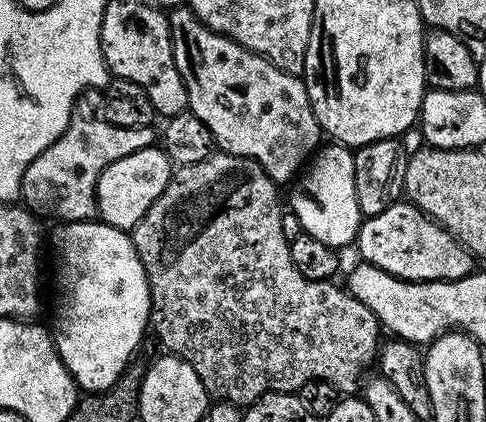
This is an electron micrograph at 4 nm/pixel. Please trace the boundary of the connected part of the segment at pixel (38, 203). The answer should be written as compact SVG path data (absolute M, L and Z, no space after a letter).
M87 93L79 94L72 105L72 115L68 126L26 168L20 185L20 198L23 205L37 216L53 214L61 223L86 222L97 217L96 185L98 176L114 160L122 160L122 156L130 156L130 152L138 152L142 148L153 145L158 134L152 126L138 128L118 128L104 121L92 110L88 110Z

